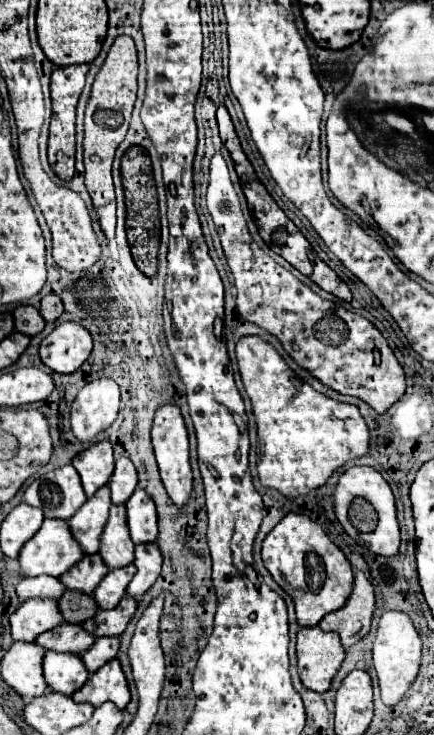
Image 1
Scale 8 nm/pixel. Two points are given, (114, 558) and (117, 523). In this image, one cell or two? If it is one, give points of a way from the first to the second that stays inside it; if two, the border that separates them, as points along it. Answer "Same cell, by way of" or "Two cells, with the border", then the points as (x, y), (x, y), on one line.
Same cell, by way of (115, 541)

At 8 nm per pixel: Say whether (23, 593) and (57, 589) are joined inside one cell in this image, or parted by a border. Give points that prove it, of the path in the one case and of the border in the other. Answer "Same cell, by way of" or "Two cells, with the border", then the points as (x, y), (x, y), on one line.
Same cell, by way of (39, 584)

